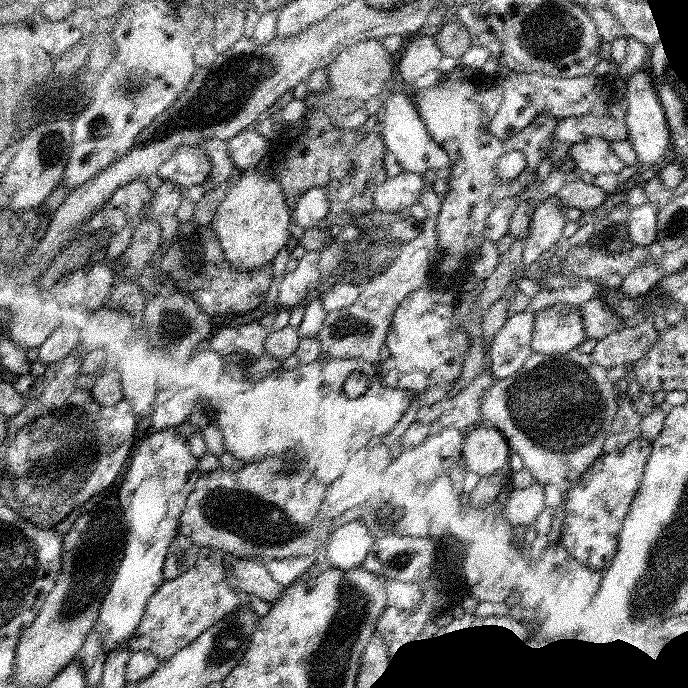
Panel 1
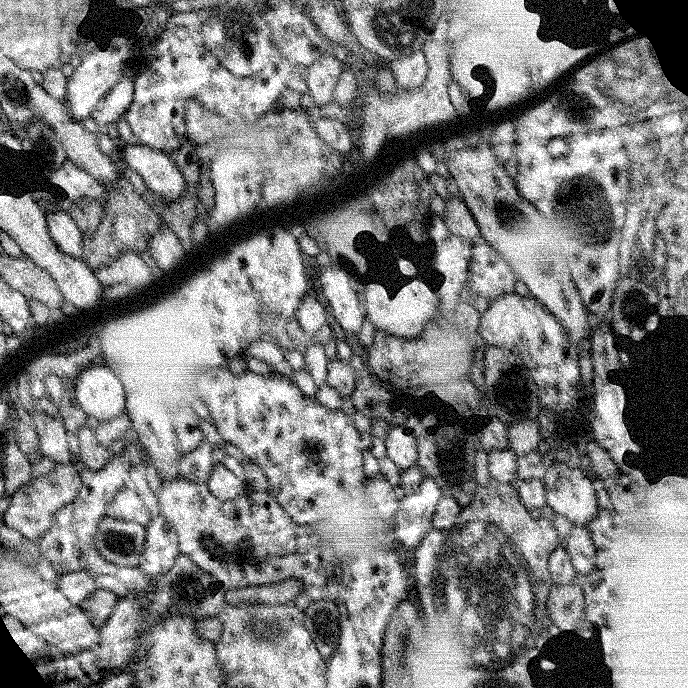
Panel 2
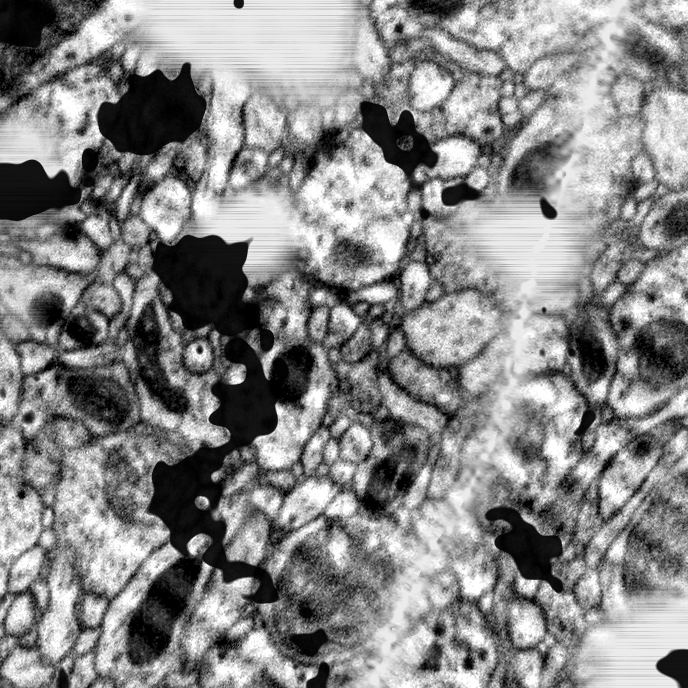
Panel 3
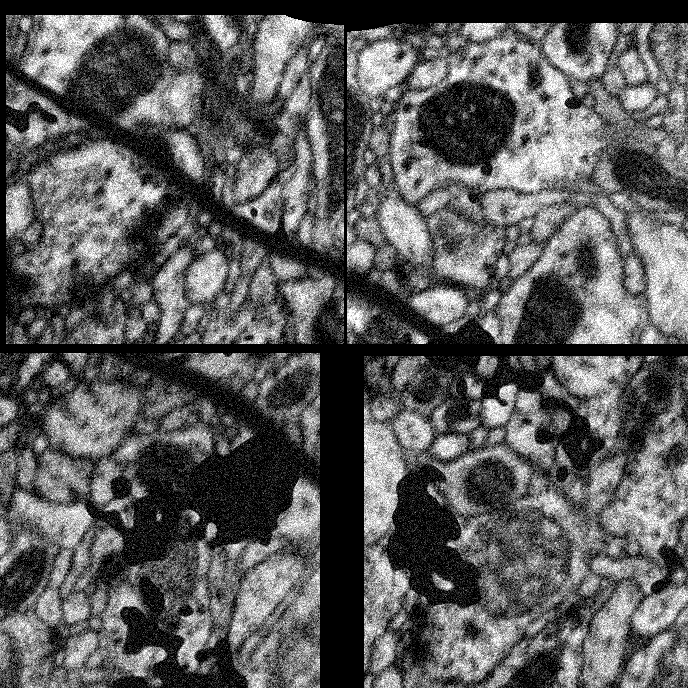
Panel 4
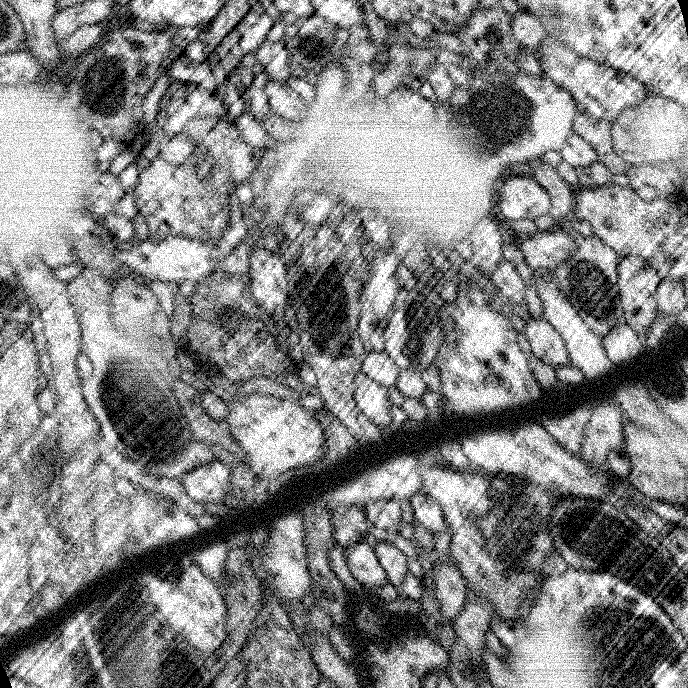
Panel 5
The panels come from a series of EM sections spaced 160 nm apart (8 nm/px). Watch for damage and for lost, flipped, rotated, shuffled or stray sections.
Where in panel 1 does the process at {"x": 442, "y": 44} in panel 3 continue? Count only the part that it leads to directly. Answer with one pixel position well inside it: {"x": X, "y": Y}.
{"x": 574, "y": 130}

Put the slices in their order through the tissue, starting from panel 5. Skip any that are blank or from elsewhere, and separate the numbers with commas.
5, 1, 2, 3, 4

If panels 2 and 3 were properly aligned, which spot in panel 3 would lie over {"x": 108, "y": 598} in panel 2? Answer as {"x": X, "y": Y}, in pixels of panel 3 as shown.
{"x": 39, "y": 358}

